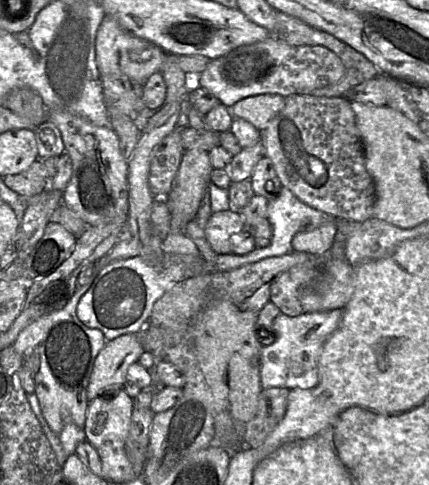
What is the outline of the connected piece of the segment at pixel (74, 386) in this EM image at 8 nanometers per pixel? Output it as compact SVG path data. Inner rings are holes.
M85 284L75 290L68 303L60 310L45 315L21 331L12 345L29 369L35 384L36 395L44 420L52 432L59 435L63 427L73 423L83 428L89 401L87 387L95 360L106 344L101 331L86 327L76 313L82 295L90 288Z

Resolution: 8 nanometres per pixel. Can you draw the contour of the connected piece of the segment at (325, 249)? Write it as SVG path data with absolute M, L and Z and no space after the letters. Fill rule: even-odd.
M336 222L323 224L308 232L297 233L292 239L292 250L314 256L326 255L330 252L336 233Z

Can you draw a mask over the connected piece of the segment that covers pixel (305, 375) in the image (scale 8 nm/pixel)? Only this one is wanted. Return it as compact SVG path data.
M343 309L304 313L290 317L279 314L274 320L276 340L263 346L261 353L260 379L263 389L287 388L310 389L319 381L318 361L327 339L337 330L343 316Z

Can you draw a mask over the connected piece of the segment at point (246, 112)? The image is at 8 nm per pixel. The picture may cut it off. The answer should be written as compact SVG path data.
M275 94L248 97L234 104L230 112L233 118L243 119L262 131L284 108L285 98Z

